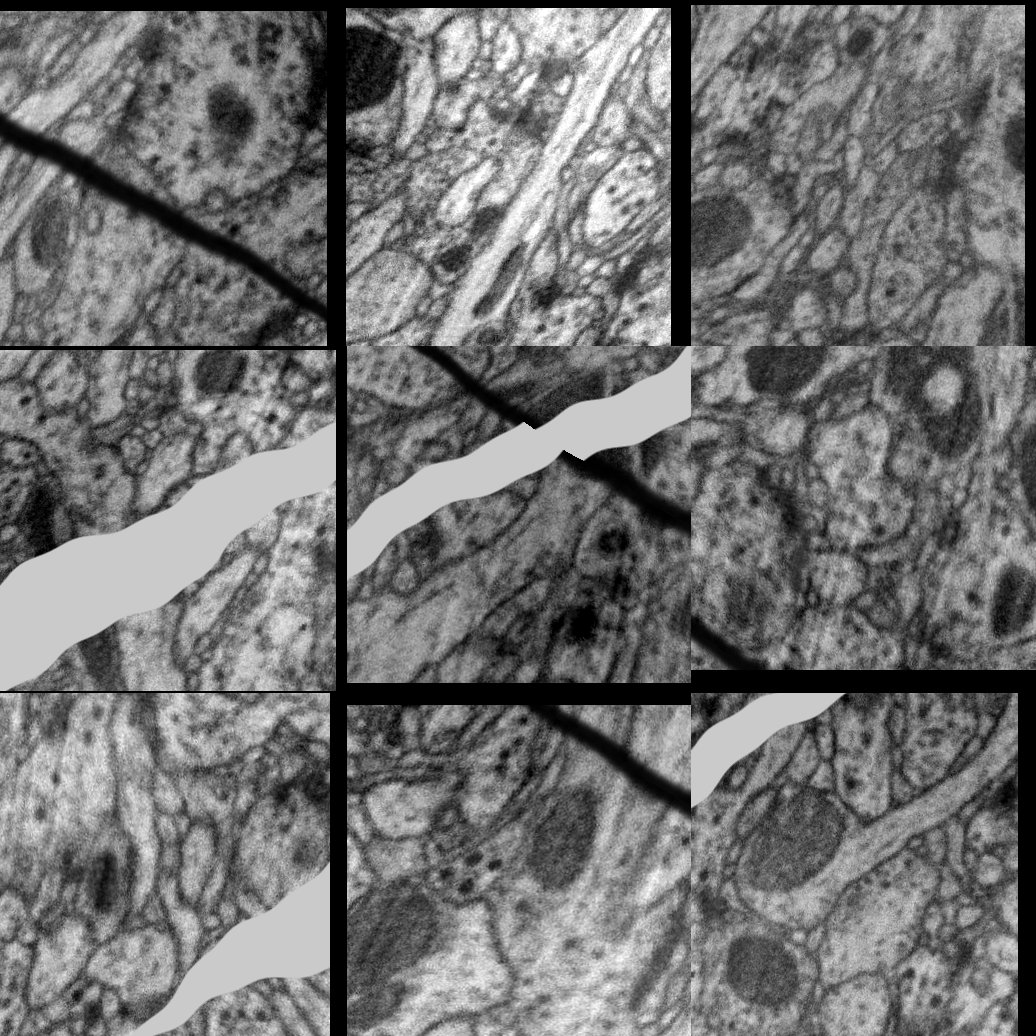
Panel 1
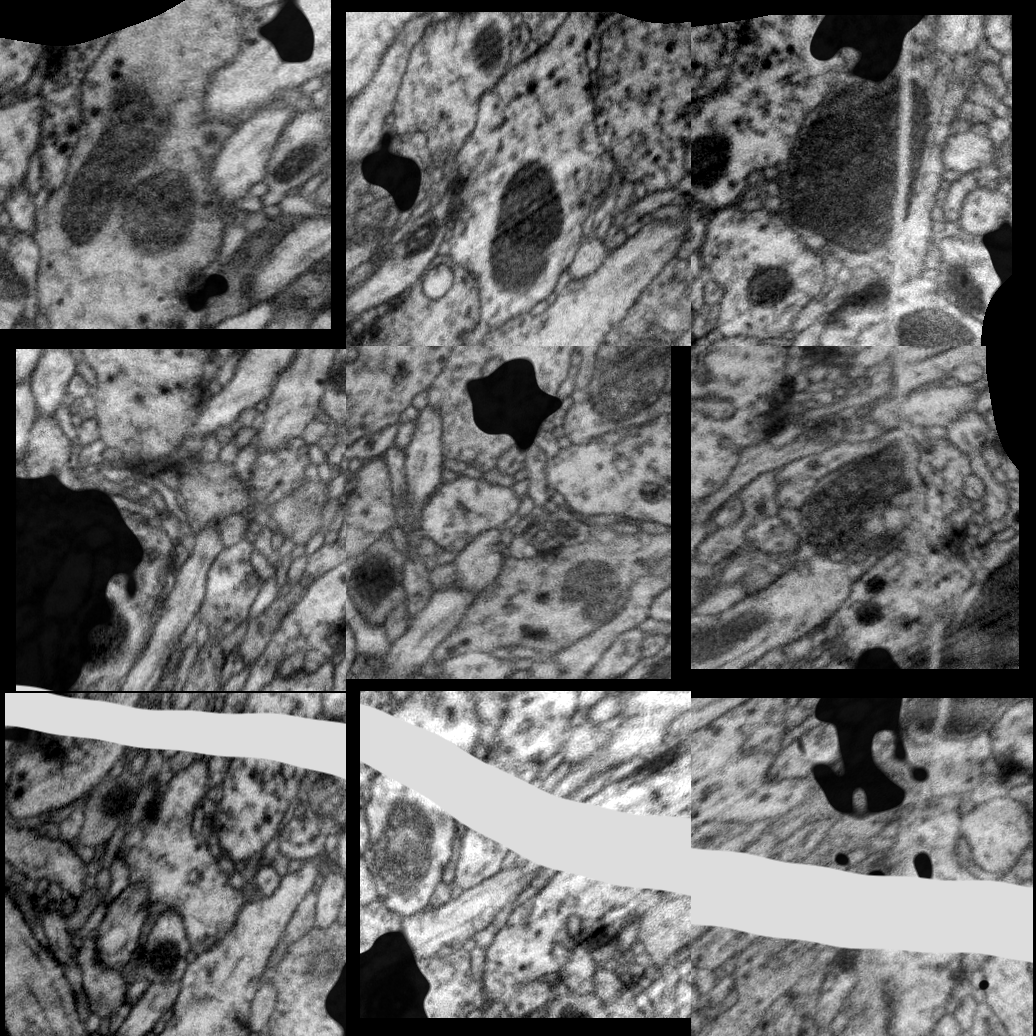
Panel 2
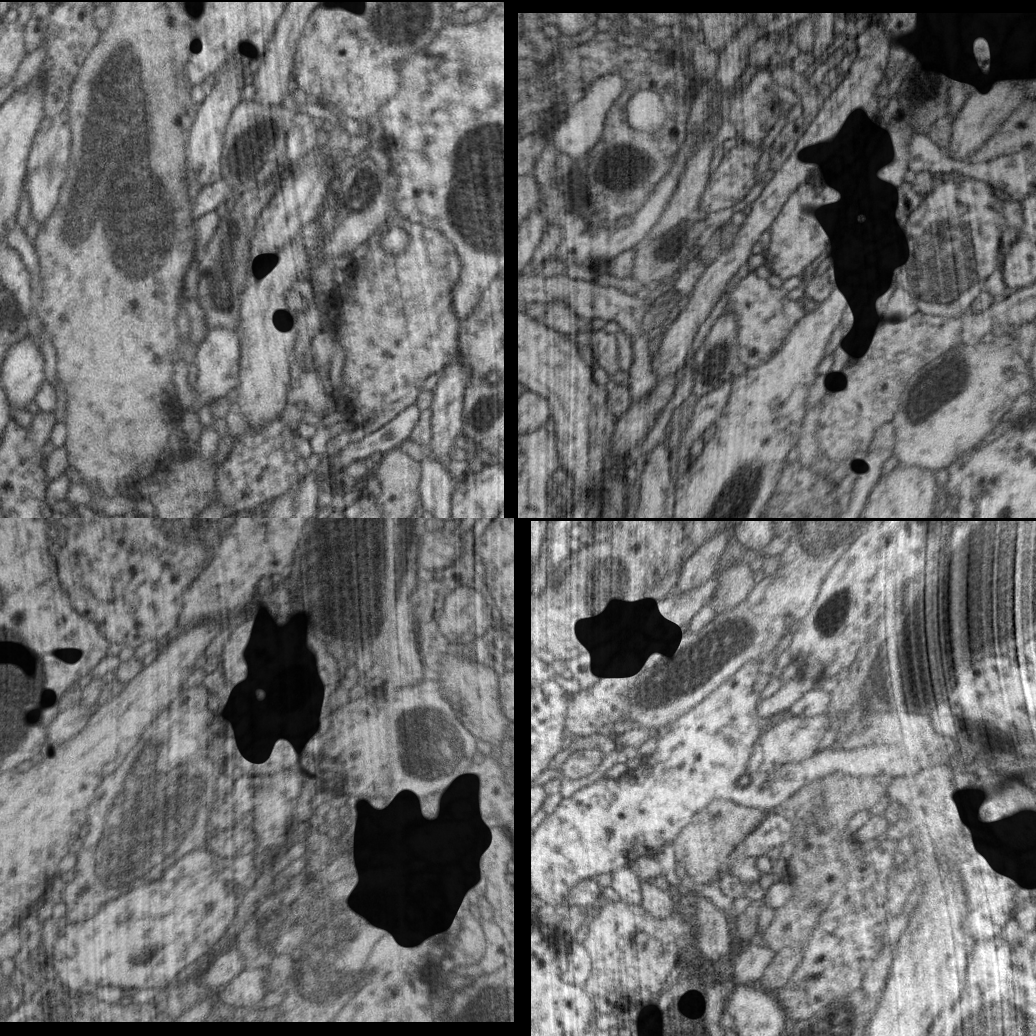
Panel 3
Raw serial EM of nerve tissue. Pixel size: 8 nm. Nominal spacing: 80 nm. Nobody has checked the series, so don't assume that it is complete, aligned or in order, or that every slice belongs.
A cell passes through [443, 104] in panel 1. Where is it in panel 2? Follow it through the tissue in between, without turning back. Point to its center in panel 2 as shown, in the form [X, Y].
[48, 463]

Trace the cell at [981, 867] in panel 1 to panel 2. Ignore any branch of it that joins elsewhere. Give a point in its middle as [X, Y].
[534, 996]

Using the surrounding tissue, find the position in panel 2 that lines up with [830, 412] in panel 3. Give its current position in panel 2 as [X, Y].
[286, 1019]

